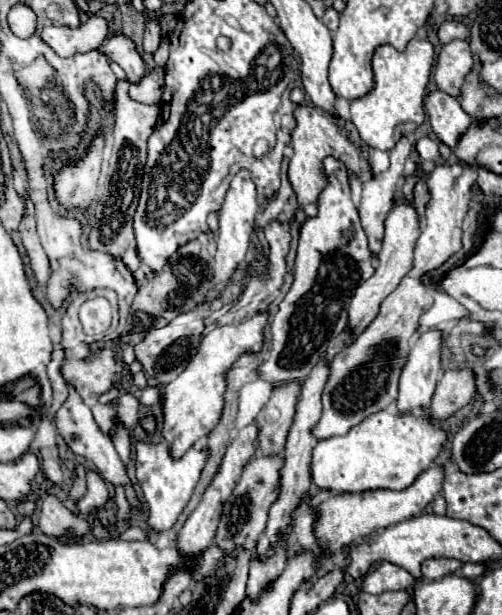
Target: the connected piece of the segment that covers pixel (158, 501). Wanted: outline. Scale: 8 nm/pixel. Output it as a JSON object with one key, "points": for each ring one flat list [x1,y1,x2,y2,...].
{"points":[[139,442,137,444,137,480,141,484,141,490,145,494,145,500,149,504,149,526,157,532,173,528,177,516,187,506,193,488,199,480,201,470,205,468,205,462,209,458,209,450,197,450,189,448,181,458,173,458,167,442]]}

